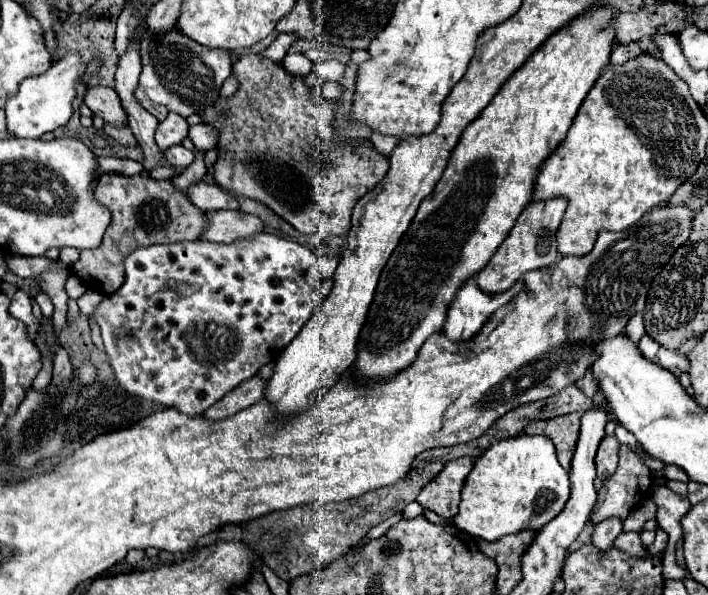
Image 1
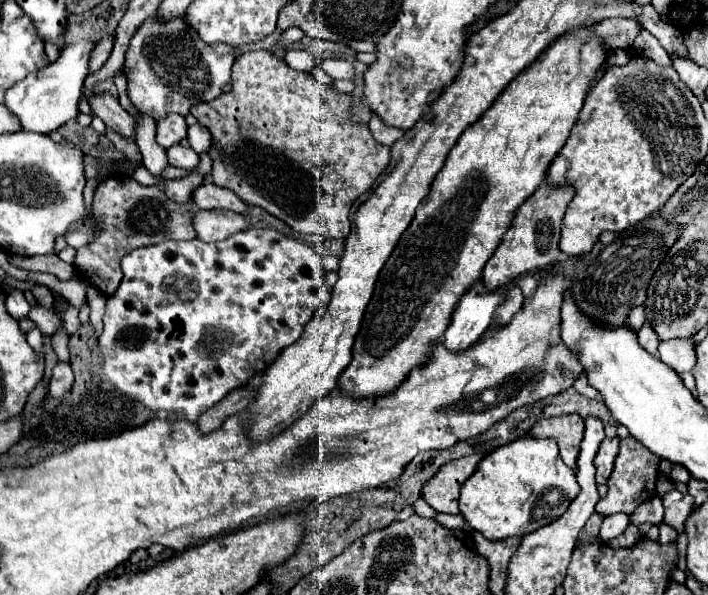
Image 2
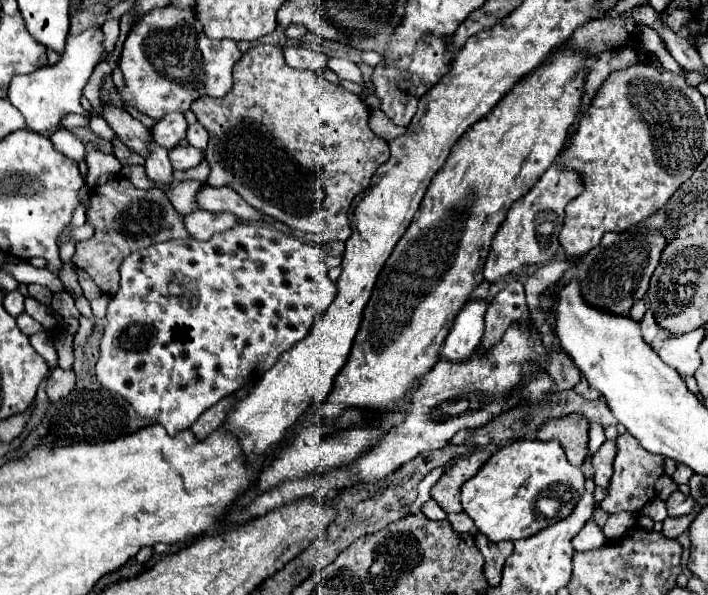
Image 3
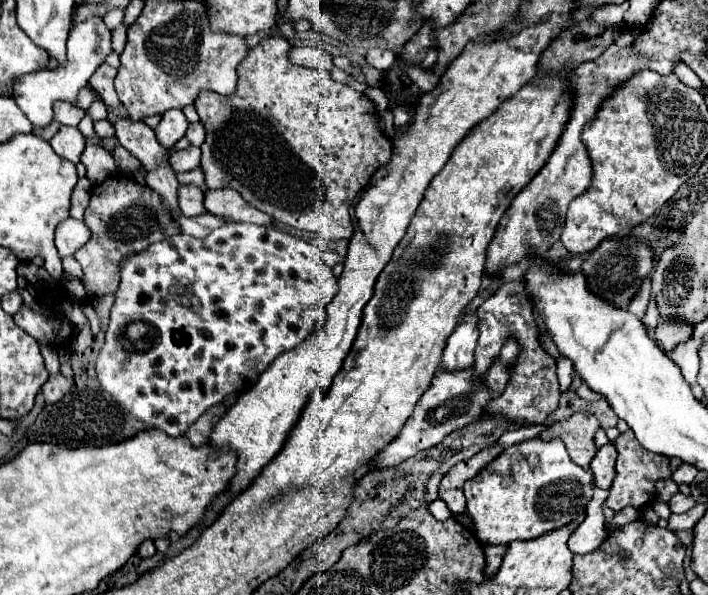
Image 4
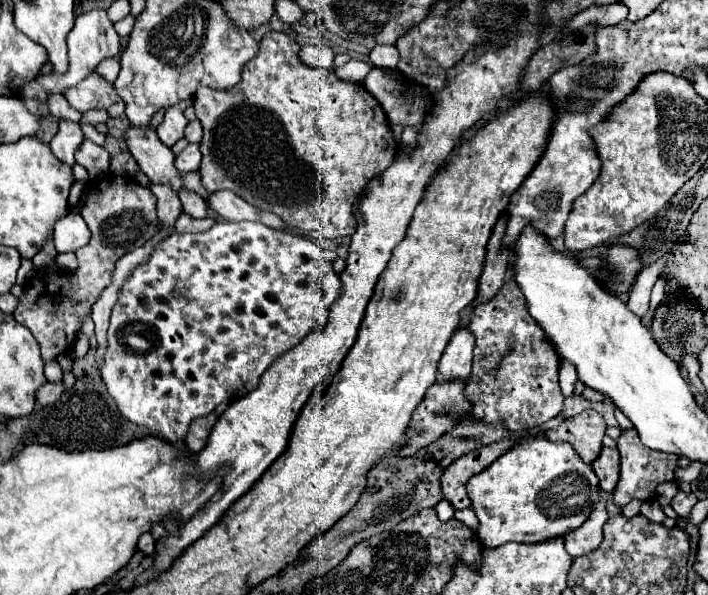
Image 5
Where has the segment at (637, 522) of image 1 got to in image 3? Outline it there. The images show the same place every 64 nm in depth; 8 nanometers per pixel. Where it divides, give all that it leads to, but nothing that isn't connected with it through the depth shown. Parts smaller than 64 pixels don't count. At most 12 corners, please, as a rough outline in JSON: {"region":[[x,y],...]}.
{"region":[[659,498],[649,501],[639,513],[654,522],[668,517],[666,504]]}

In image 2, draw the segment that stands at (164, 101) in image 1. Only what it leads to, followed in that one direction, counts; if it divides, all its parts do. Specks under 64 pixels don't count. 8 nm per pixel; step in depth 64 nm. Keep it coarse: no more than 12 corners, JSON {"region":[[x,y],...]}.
{"region":[[184,16],[134,32],[128,98],[156,122],[230,82],[234,48]]}

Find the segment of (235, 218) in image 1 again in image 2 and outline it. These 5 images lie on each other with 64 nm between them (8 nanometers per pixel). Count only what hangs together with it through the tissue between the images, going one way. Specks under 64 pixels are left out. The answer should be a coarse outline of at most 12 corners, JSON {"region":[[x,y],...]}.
{"region":[[198,210],[192,226],[200,240],[216,242],[248,228],[230,210]]}

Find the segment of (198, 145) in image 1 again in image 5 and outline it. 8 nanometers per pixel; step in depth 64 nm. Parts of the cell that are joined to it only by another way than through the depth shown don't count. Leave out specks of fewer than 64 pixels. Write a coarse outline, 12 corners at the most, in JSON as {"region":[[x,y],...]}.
{"region":[[200,120],[188,122],[186,140],[202,140],[202,124]]}

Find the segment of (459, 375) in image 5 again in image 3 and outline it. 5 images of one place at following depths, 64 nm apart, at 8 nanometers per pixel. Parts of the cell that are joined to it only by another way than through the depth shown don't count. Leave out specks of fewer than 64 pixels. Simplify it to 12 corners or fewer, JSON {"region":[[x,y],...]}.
{"region":[[470,300],[446,336],[448,362],[472,358],[484,332],[484,304]]}

